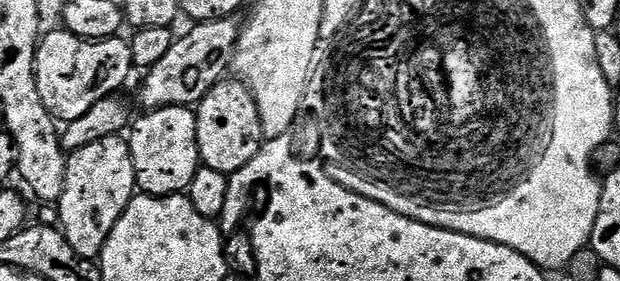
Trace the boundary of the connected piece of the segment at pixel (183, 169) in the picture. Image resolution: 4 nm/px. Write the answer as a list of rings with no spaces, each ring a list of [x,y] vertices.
[[[157,107],[144,113],[140,120],[130,127],[132,139],[127,140],[128,148],[134,161],[137,188],[145,195],[178,195],[187,192],[194,173],[202,166],[198,149],[198,129],[196,112],[192,107]]]

